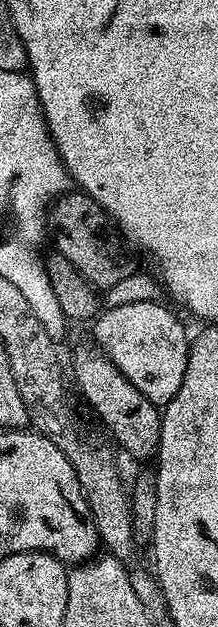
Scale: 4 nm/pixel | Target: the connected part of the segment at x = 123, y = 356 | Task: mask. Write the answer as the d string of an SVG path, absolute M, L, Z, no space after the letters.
M157 300L131 302L127 306L115 306L114 308L106 307L92 325L94 326L93 332L97 335L96 343L102 353L108 356L109 361L129 379L131 386L138 388L149 401L158 406L168 404L171 398L175 398L175 394L179 394L179 388L183 386L183 380L187 374L191 347L191 336L185 333L180 318L172 312L174 309L169 308L164 308Z

